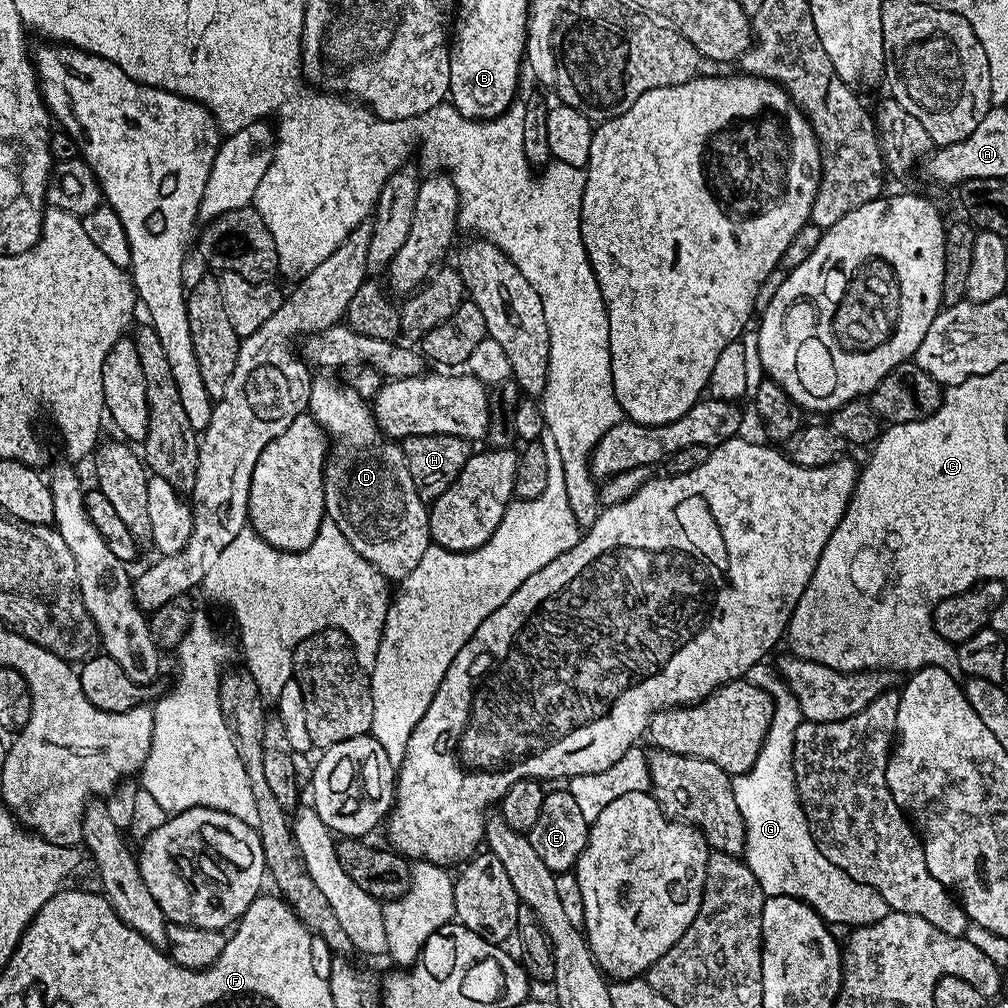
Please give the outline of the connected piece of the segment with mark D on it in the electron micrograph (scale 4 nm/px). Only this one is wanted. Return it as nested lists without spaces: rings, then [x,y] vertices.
[[[320,374],[312,381],[312,389],[310,390],[310,398],[308,399],[307,411],[316,420],[317,424],[327,433],[330,441],[330,451],[324,464],[324,484],[325,484],[325,513],[327,519],[331,523],[338,526],[338,530],[342,530],[342,534],[346,534],[346,542],[350,542],[350,546],[354,546],[354,550],[362,558],[366,558],[366,562],[370,562],[384,575],[385,580],[389,582],[399,582],[404,580],[410,574],[410,570],[414,570],[414,566],[418,566],[418,562],[422,558],[422,554],[426,554],[429,548],[430,539],[428,532],[428,512],[429,505],[420,495],[416,493],[414,486],[414,478],[410,478],[410,470],[408,463],[404,457],[404,449],[397,441],[389,439],[381,432],[380,427],[376,425],[376,416],[372,413],[372,405],[363,396],[359,396],[353,388],[348,387],[347,383],[341,382],[339,379],[331,380],[331,375]]]

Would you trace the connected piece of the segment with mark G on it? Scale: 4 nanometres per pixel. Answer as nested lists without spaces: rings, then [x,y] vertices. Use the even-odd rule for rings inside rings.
[[[768,662],[755,664],[744,677],[772,697],[772,722],[763,740],[755,764],[732,781],[735,804],[742,814],[745,829],[744,861],[758,878],[765,897],[793,896],[816,909],[829,925],[859,926],[873,924],[888,915],[886,898],[865,884],[859,884],[850,874],[834,866],[822,854],[812,837],[804,808],[797,794],[793,772],[793,744],[797,728],[804,722],[795,695],[775,667]]]

